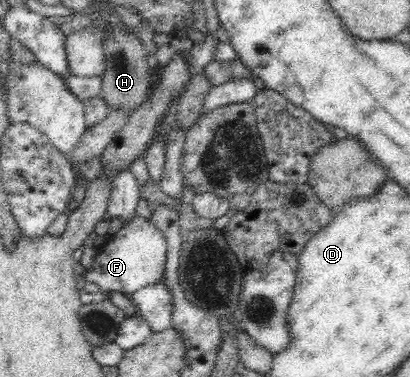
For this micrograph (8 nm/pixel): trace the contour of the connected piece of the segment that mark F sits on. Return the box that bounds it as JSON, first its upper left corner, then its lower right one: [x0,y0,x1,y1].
[83,215,167,295]

